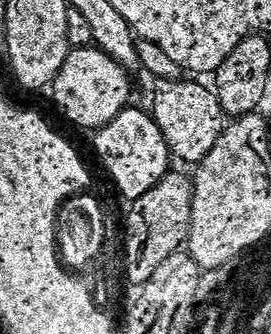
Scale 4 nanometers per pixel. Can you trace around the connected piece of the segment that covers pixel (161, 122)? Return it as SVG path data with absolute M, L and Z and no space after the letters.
M161 79L155 85L152 116L155 126L171 147L171 154L191 165L197 165L212 151L222 135L228 117L220 105L218 94L194 81Z

